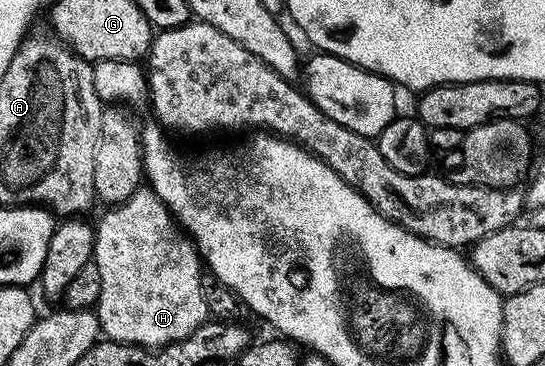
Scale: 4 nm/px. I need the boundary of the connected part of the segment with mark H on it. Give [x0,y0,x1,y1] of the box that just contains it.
[91,189,210,349]

